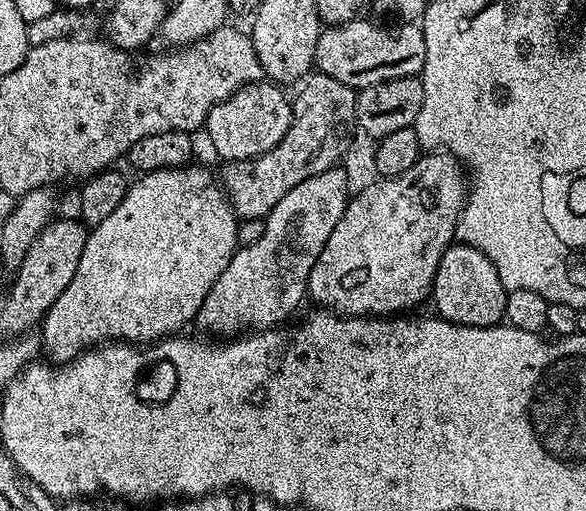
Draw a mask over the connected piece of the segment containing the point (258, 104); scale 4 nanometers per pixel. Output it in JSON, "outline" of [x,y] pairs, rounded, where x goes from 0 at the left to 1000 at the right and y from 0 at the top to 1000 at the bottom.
{"outline":[[[456,155],[416,166],[399,186],[372,202],[358,217],[352,239],[355,276],[362,292],[377,307],[377,317],[433,311],[468,288],[495,256],[498,239],[498,198],[483,182],[476,164]]]}

